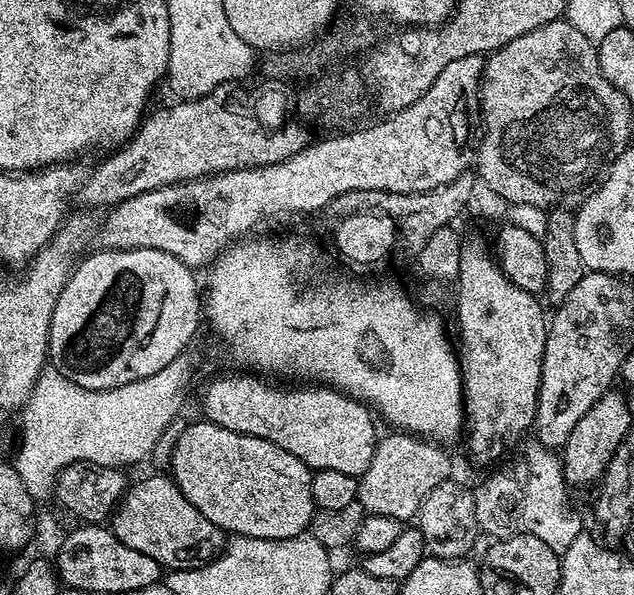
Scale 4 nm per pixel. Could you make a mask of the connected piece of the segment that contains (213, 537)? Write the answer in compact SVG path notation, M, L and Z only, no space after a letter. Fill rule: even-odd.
M168 474L149 475L134 487L132 484L111 516L111 529L123 545L131 545L131 549L155 557L155 561L169 571L202 567L222 554L227 546L226 532L207 521L207 517L183 497Z

